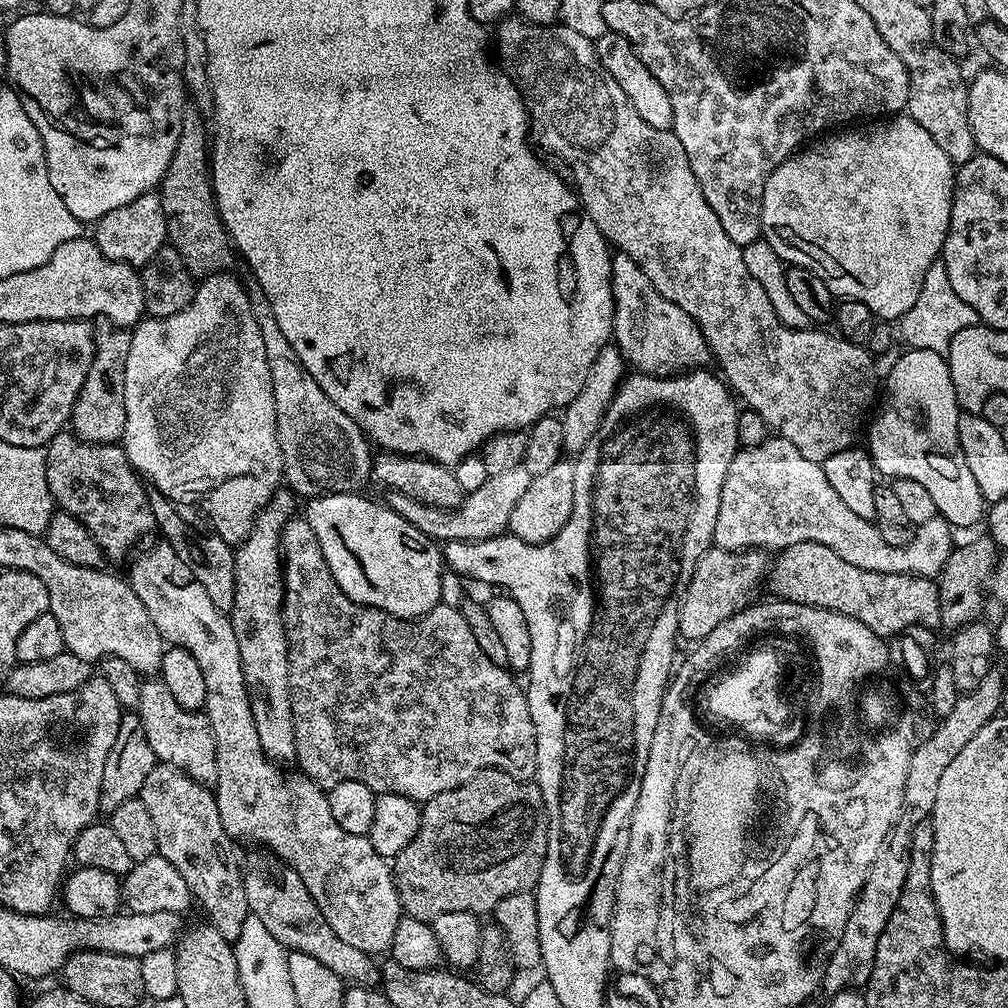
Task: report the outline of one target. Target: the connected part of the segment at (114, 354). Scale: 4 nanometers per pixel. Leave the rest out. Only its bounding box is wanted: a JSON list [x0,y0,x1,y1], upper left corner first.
[70,319,131,444]

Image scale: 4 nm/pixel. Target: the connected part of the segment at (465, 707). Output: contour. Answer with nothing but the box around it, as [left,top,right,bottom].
[280,518,538,804]

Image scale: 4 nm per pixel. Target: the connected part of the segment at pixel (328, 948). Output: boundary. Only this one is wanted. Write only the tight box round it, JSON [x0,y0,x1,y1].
[244,868,380,986]

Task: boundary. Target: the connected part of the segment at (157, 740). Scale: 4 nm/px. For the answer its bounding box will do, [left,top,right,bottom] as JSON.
[138,678,218,785]

